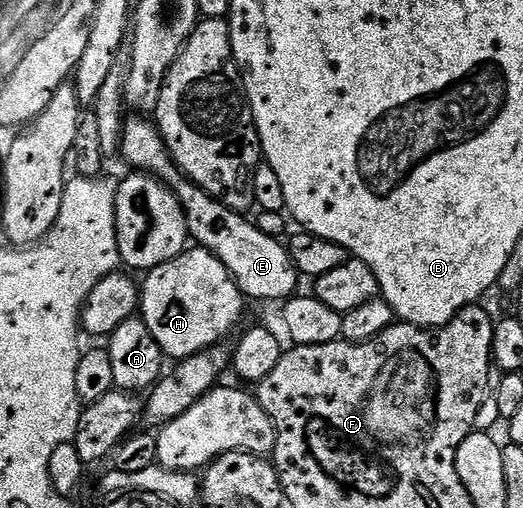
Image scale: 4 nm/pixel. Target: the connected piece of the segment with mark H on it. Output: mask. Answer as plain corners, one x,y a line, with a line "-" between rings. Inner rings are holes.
186,248
175,260
167,260
167,264
159,264
144,275
145,286
139,290
139,314
147,324
151,336
159,344
162,355
166,359
184,360
201,350
216,346
233,330
233,325
241,318
247,299
237,287
228,268
219,261
210,250

